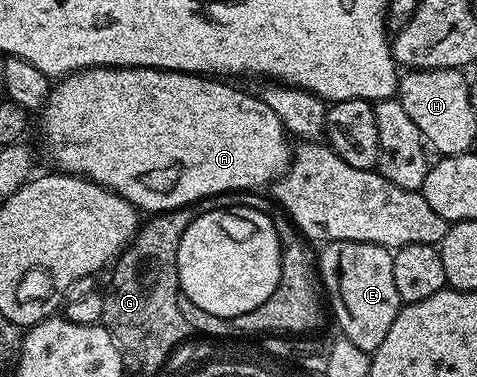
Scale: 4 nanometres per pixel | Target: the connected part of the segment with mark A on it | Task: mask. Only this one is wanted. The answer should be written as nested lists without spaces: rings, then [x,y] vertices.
[[[81,68],[78,72],[71,73],[70,76],[62,77],[52,87],[51,92],[47,95],[47,103],[43,105],[41,109],[41,115],[43,115],[43,140],[47,143],[47,152],[56,160],[58,171],[65,172],[73,176],[86,176],[88,180],[97,182],[101,186],[105,186],[110,192],[116,192],[118,196],[123,196],[130,204],[138,208],[140,213],[143,214],[156,214],[173,211],[175,209],[184,208],[189,204],[197,202],[199,199],[209,198],[211,195],[220,195],[223,192],[242,192],[244,190],[259,190],[264,186],[270,185],[272,182],[280,179],[287,171],[287,165],[291,163],[293,159],[293,148],[292,145],[287,145],[289,140],[288,133],[285,131],[282,122],[279,120],[277,114],[273,112],[258,95],[250,96],[247,92],[242,92],[239,88],[234,88],[231,83],[224,82],[219,78],[212,78],[206,74],[196,74],[194,72],[170,72],[164,68]]]

